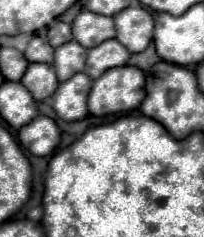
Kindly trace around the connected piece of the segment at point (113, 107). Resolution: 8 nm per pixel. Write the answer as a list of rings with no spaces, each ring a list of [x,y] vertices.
[[[120,66],[106,70],[92,84],[88,96],[90,114],[108,116],[136,110],[144,100],[144,84],[144,72],[136,66]]]

